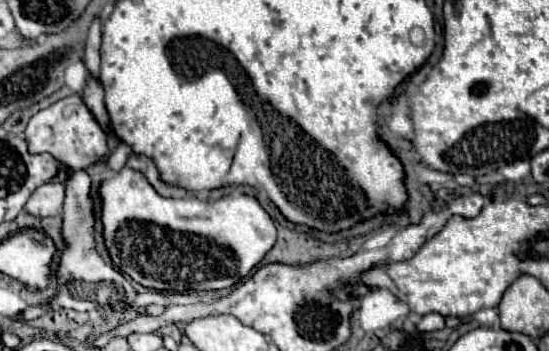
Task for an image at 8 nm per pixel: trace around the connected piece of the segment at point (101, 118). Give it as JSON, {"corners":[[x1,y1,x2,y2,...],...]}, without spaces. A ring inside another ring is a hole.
{"corners":[[89,77,89,83,83,91,83,101,89,107,89,111,95,115,99,125,107,131,109,129,109,115,107,115,105,103,103,103,103,89,101,89,101,83,97,83,93,77]]}

